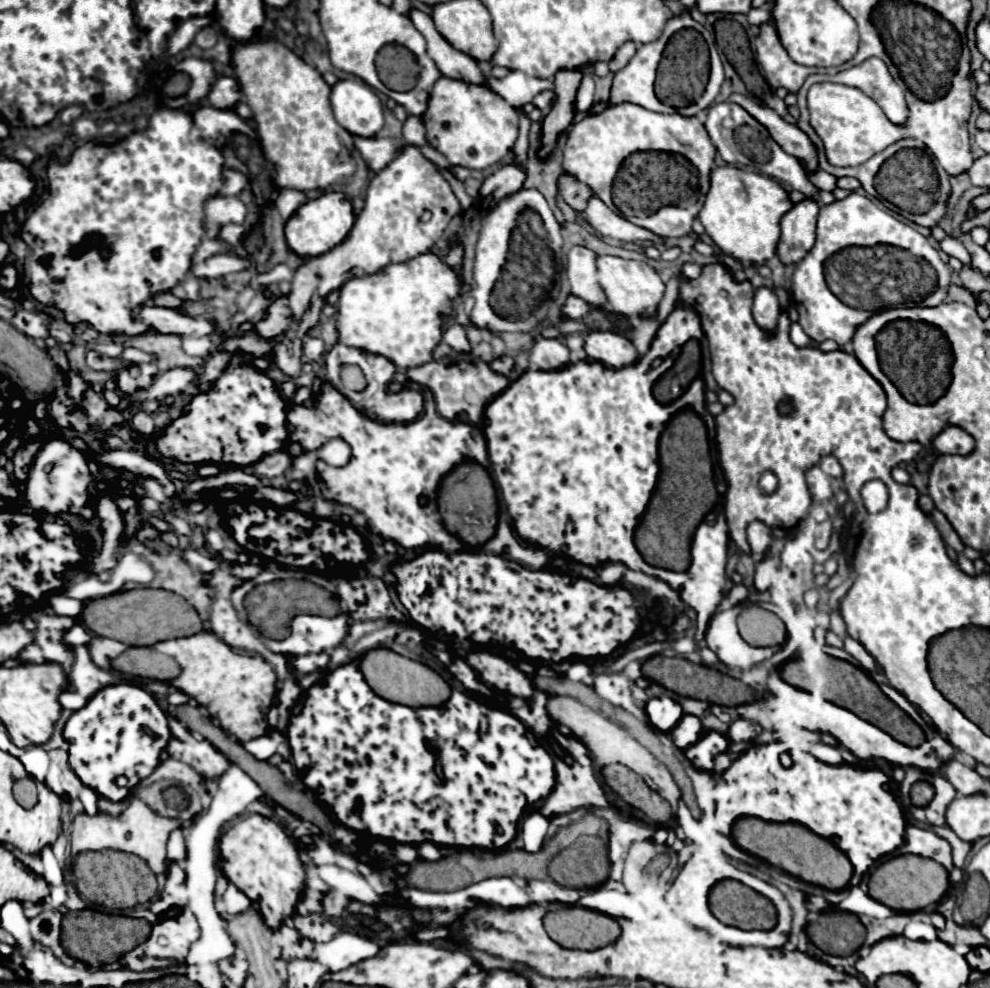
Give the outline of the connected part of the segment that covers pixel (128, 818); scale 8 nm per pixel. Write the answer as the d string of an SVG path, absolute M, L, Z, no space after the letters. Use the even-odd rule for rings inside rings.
M134 802L130 804L120 816L108 816L108 814L78 814L74 818L71 832L71 854L78 855L86 850L120 850L120 852L130 852L146 860L150 870L154 874L166 874L168 872L168 860L166 860L166 842L172 830L180 828L182 822L176 818L166 818L158 816L152 812L146 804Z

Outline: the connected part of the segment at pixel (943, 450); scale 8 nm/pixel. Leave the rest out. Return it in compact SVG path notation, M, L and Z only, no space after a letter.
M950 426L940 436L936 436L932 440L932 446L940 454L962 454L962 456L966 456L974 450L974 438L968 432L964 432L962 428Z

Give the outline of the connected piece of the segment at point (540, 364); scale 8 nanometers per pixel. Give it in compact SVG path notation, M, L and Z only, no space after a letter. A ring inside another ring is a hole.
M540 338L530 350L529 370L560 370L570 364L570 350L562 340Z

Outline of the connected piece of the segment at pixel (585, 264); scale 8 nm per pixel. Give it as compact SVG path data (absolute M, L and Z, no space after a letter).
M574 246L568 252L568 280L574 296L590 302L590 306L606 306L606 294L598 282L596 272L596 254L592 250Z

